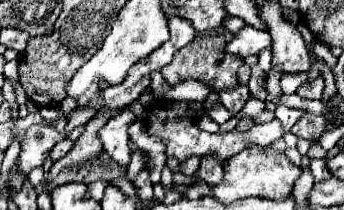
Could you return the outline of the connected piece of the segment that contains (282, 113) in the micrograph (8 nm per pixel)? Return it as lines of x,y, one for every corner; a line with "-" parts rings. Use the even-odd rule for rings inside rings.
277,105
277,109
275,109
275,117
283,123
285,131
289,131
303,115
305,115
305,109
291,109
285,105

